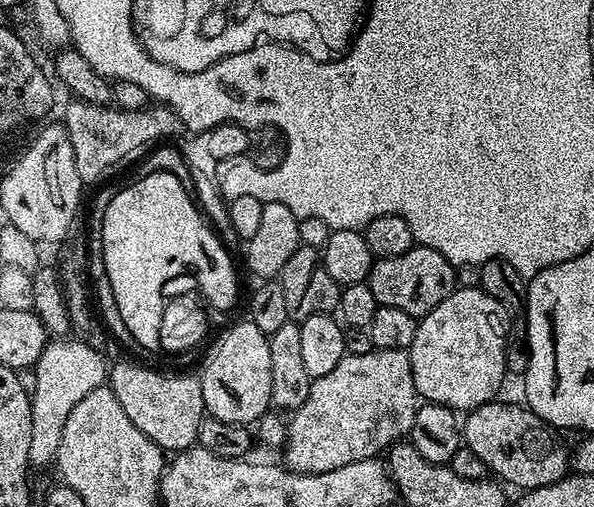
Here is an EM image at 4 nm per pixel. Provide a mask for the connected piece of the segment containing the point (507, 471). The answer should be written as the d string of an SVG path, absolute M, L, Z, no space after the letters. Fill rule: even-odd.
M503 400L486 401L466 414L467 421L465 417L461 425L462 444L485 463L488 474L508 486L516 485L519 491L552 485L568 476L569 449L563 446L562 436L526 404L510 405Z

